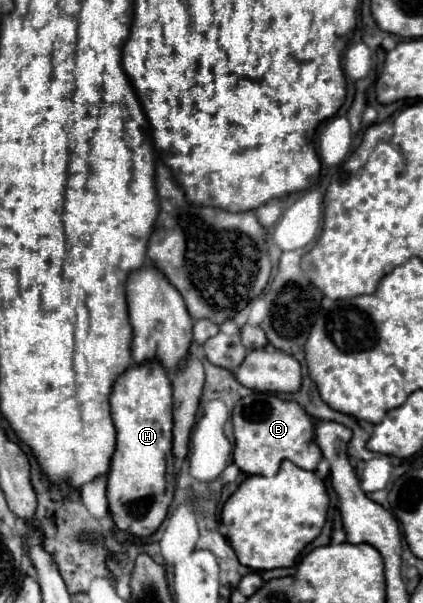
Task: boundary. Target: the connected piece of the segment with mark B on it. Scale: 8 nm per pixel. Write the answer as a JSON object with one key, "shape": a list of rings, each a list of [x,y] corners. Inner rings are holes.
{"shape":[[[253,392],[233,408],[233,462],[247,476],[275,476],[283,460],[291,460],[303,470],[315,470],[323,454],[313,440],[313,430],[313,418],[297,402],[285,402],[269,392]]]}

